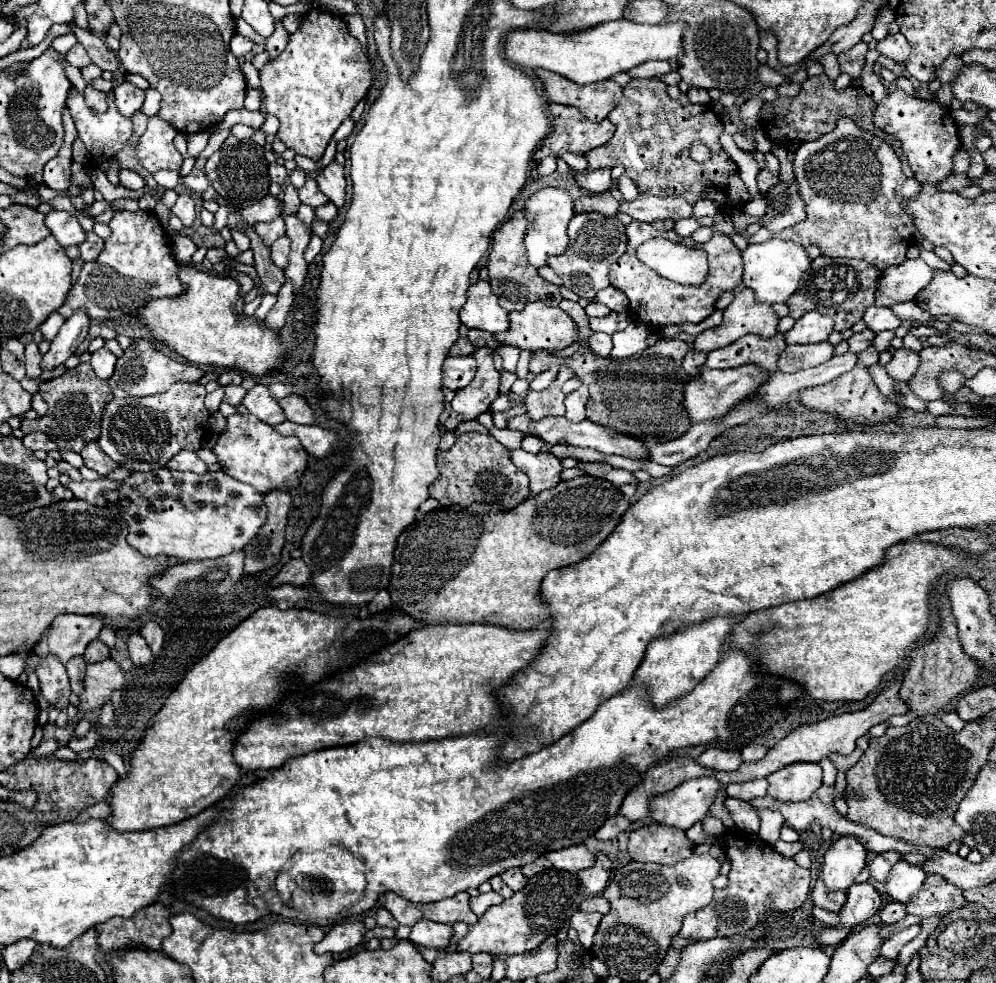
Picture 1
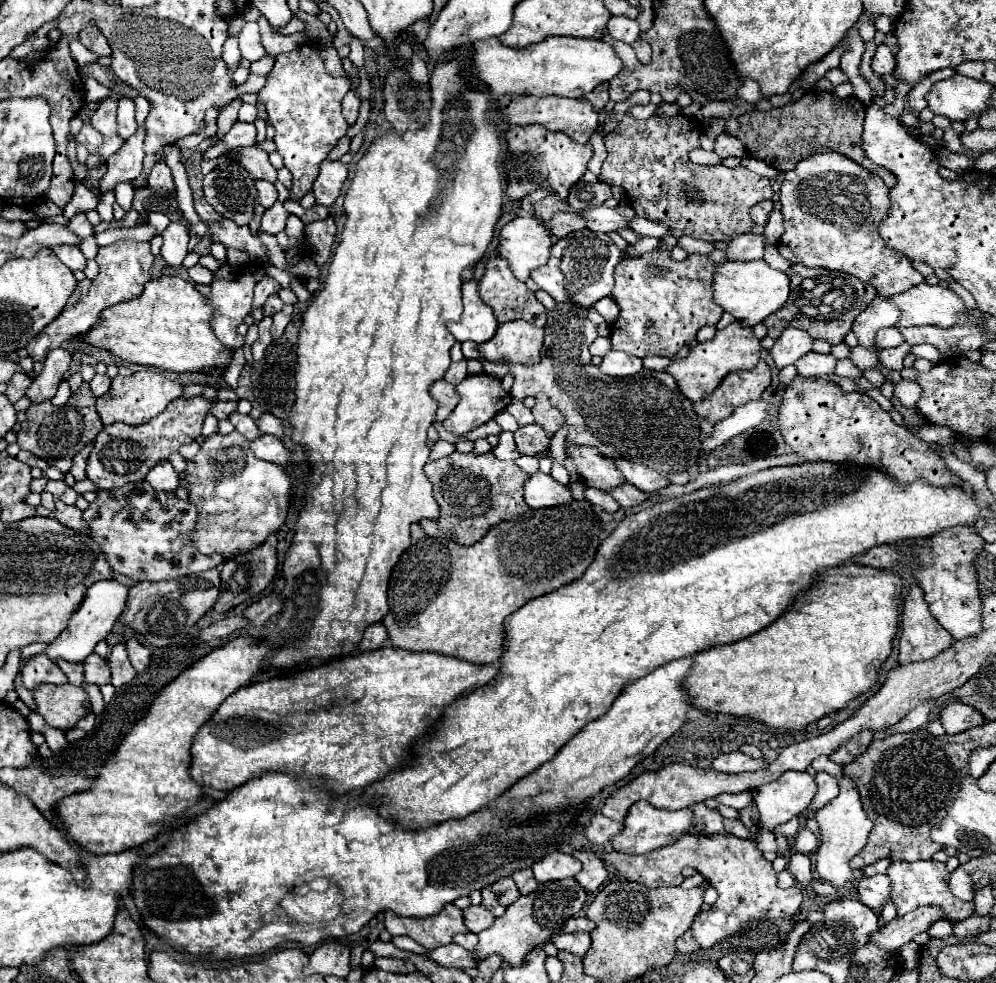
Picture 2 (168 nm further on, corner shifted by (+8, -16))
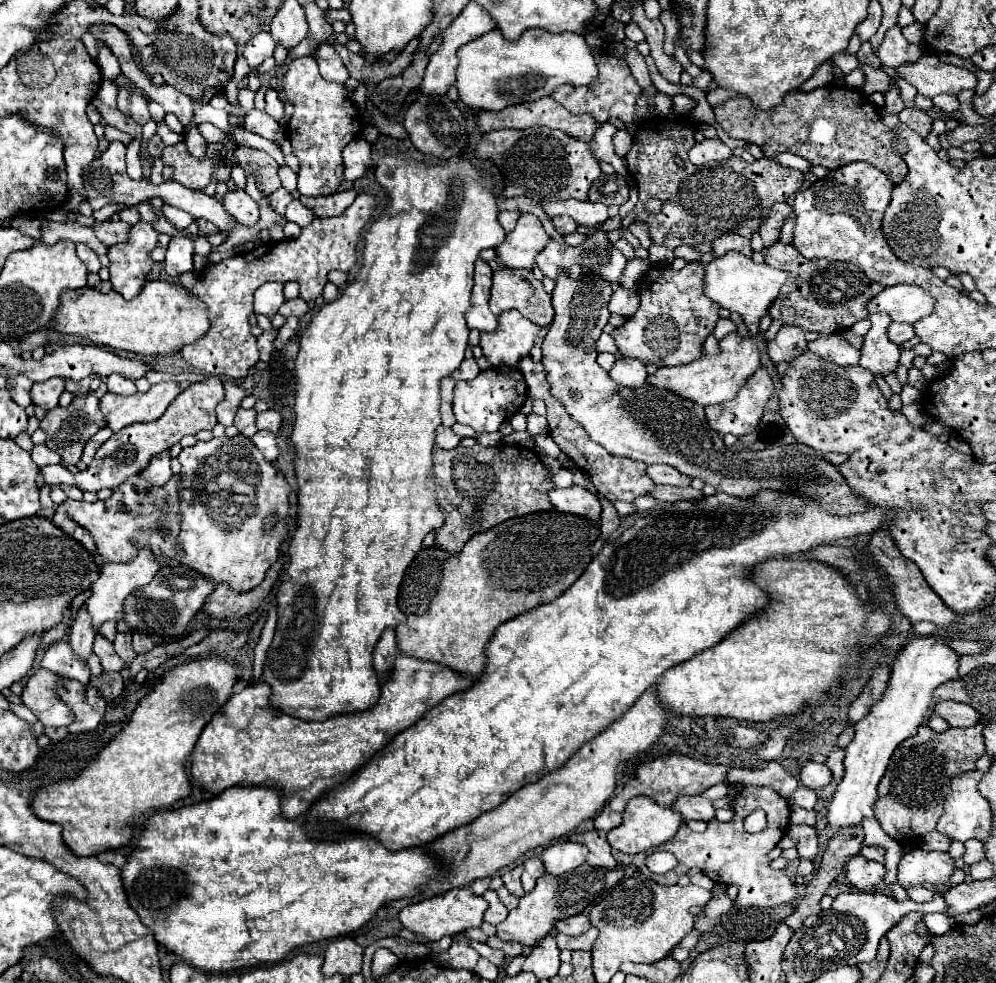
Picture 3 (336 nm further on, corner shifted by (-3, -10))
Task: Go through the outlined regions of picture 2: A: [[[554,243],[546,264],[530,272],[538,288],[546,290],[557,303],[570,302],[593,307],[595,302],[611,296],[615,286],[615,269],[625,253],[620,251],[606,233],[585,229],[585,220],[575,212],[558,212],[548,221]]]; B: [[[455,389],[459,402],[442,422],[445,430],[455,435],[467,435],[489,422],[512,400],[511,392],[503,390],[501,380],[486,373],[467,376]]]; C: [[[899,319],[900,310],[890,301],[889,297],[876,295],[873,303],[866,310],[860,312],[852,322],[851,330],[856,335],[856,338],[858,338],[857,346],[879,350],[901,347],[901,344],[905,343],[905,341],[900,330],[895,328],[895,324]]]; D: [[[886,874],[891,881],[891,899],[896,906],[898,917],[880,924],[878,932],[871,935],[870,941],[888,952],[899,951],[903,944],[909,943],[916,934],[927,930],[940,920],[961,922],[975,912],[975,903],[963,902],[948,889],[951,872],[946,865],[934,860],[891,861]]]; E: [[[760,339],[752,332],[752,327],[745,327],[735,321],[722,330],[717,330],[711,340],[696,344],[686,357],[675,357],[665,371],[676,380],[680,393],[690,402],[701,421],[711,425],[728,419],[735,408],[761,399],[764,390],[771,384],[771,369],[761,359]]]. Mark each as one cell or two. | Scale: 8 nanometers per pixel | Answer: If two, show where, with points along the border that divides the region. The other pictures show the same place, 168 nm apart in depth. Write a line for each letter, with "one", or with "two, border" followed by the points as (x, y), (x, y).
A: two, border (584, 229), (577, 229), (554, 240)
B: one
C: two, border (894, 326), (883, 327), (875, 334), (874, 339), (877, 348)
D: two, border (898, 917), (916, 907), (930, 905), (939, 907), (946, 918)
E: two, border (760, 358), (749, 369), (731, 372), (703, 400), (693, 403)

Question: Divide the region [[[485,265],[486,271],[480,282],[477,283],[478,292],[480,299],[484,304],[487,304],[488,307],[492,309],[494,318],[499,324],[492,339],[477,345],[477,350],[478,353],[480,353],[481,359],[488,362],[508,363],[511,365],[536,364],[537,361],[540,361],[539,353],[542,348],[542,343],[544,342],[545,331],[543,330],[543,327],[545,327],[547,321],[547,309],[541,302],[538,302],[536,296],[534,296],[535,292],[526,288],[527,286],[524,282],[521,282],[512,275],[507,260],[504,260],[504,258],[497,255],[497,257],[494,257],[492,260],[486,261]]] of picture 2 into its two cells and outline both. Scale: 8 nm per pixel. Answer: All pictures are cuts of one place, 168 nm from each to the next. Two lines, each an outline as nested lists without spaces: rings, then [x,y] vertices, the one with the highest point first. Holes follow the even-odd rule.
[[[499,255],[492,260],[486,261],[485,272],[478,282],[480,299],[487,304],[498,323],[511,322],[513,320],[526,320],[536,327],[545,327],[547,321],[547,309],[538,302],[535,292],[526,288],[526,284],[516,279],[510,271],[508,261]]]
[[[513,320],[498,324],[492,339],[477,345],[481,359],[493,363],[508,363],[511,365],[533,365],[540,361],[540,350],[544,342],[543,327],[536,327],[526,320]]]

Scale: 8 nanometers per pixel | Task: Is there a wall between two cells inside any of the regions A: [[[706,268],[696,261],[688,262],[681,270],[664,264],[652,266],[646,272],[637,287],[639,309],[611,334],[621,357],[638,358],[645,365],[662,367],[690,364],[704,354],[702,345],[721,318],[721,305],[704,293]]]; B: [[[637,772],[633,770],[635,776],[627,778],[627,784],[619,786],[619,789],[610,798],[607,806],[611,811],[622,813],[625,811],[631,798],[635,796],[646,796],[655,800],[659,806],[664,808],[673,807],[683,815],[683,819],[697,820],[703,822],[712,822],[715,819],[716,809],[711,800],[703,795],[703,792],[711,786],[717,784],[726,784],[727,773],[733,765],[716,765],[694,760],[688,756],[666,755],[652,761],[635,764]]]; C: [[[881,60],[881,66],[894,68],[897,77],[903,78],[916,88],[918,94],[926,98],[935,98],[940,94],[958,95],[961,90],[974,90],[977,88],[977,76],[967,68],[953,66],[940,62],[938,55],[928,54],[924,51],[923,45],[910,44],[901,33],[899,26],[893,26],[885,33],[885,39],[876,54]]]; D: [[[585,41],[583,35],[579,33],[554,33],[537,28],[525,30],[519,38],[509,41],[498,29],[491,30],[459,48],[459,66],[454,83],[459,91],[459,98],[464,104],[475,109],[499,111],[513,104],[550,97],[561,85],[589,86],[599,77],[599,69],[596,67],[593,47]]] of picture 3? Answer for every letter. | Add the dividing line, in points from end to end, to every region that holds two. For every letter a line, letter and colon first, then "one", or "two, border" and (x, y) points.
A: one
B: two, border (702, 795), (683, 795), (672, 806)
C: two, border (924, 51), (915, 61), (907, 61), (895, 69)
D: one

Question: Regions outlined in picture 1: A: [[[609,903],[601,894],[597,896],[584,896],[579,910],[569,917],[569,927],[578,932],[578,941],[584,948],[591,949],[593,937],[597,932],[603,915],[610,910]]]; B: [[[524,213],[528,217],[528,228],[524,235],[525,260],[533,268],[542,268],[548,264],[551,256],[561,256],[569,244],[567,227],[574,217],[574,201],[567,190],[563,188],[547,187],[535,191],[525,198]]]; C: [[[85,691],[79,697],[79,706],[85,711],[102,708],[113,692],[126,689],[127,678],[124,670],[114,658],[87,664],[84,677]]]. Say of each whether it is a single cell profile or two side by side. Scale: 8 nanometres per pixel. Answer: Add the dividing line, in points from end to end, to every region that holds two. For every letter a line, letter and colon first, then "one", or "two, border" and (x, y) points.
A: two, border (579, 910), (582, 909), (587, 912), (598, 911), (603, 914)
B: one
C: one

